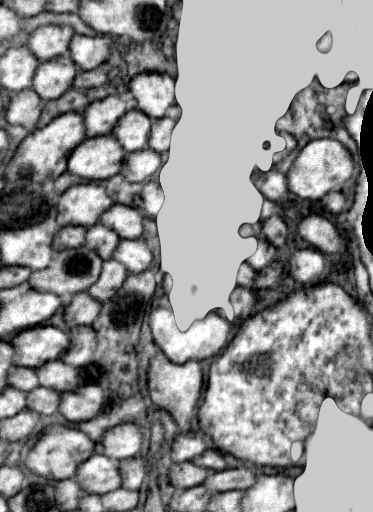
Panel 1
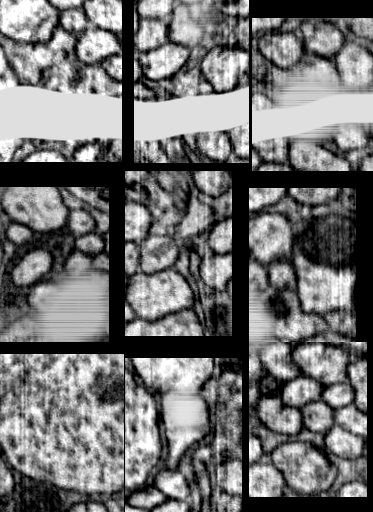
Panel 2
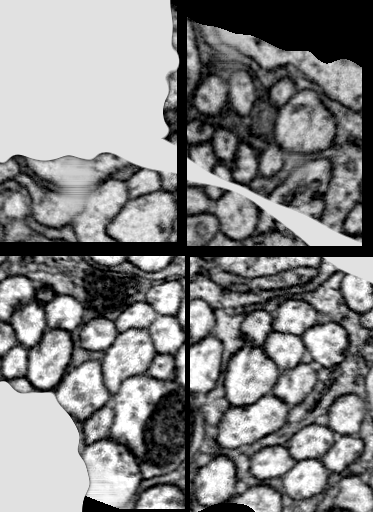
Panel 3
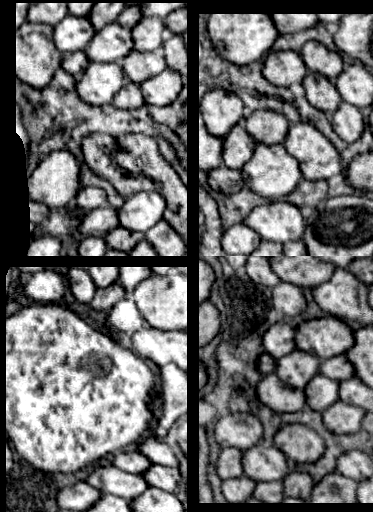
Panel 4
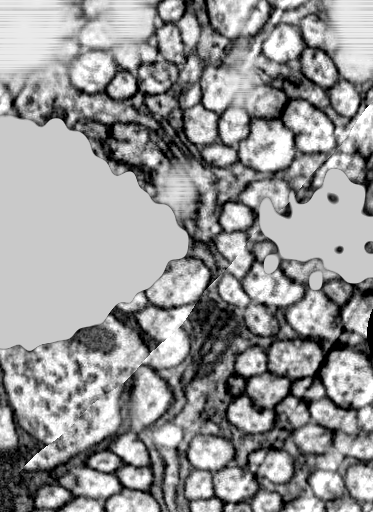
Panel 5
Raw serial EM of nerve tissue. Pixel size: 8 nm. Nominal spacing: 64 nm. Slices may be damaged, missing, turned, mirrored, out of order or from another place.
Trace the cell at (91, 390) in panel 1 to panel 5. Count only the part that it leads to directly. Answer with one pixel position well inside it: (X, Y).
(242, 415)

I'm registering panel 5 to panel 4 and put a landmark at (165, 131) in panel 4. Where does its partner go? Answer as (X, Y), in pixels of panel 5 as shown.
(162, 117)

